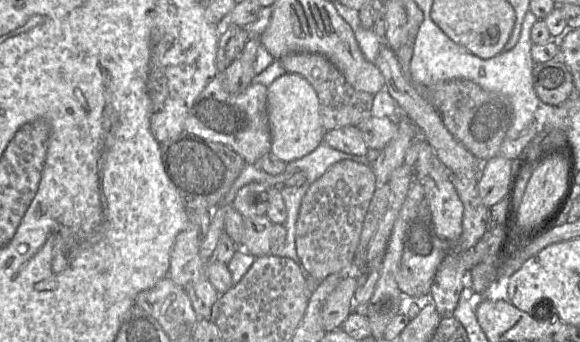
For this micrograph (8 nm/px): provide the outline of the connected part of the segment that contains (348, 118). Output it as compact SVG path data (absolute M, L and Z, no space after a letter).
M300 51L289 53L278 60L286 72L301 75L312 85L318 97L321 123L326 131L347 125L359 126L372 116L374 95L353 88L324 55Z

